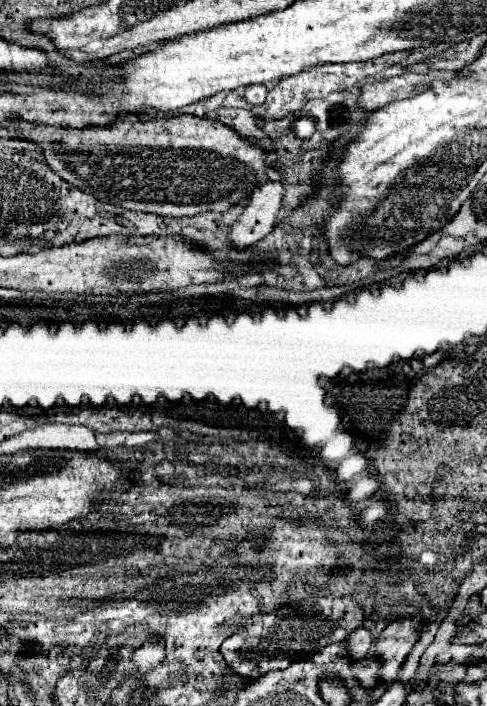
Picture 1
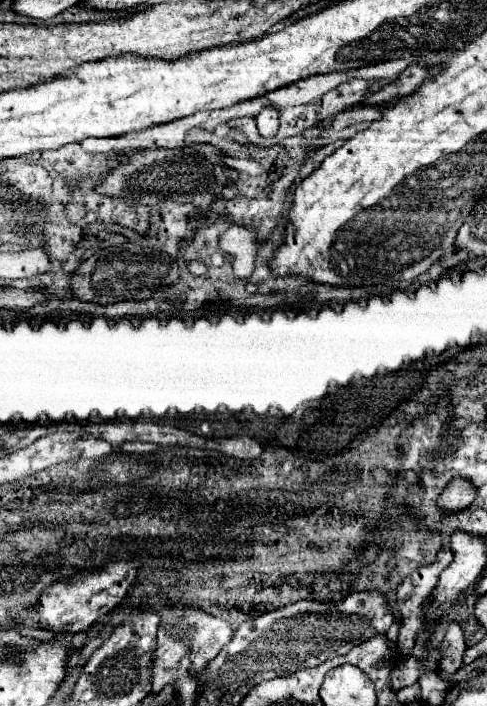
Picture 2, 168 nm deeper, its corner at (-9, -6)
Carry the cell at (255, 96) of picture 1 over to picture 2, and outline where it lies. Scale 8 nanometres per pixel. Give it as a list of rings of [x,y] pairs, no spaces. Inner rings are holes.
[[[263,107],[263,111],[255,117],[255,121],[257,121],[259,135],[263,139],[271,139],[279,131],[279,111],[273,107]]]

